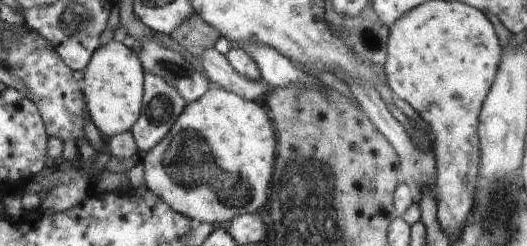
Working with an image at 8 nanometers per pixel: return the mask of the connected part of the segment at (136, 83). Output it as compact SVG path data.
M111 40L99 46L91 56L81 80L81 88L90 119L104 138L112 138L130 130L139 119L144 94L144 75L138 55L123 42Z

